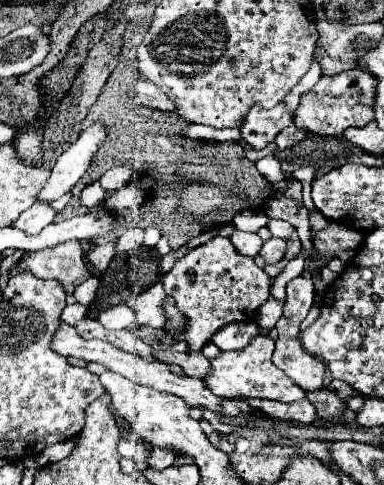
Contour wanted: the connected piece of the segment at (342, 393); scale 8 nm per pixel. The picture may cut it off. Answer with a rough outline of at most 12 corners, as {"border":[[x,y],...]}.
{"border":[[332,380],[328,386],[340,400],[364,398],[346,382]]}

